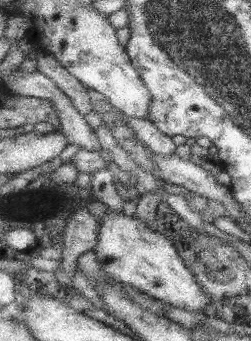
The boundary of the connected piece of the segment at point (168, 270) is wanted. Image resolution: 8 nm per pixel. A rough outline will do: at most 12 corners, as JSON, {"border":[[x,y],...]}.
{"border":[[109,209],[96,251],[120,284],[214,312],[174,241]]}

